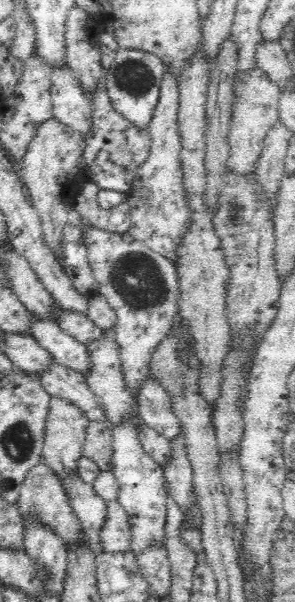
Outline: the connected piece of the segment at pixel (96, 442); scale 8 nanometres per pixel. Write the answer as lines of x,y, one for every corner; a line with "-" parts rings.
89,421
86,429
83,457
90,458
100,471
112,471
113,428
109,421

